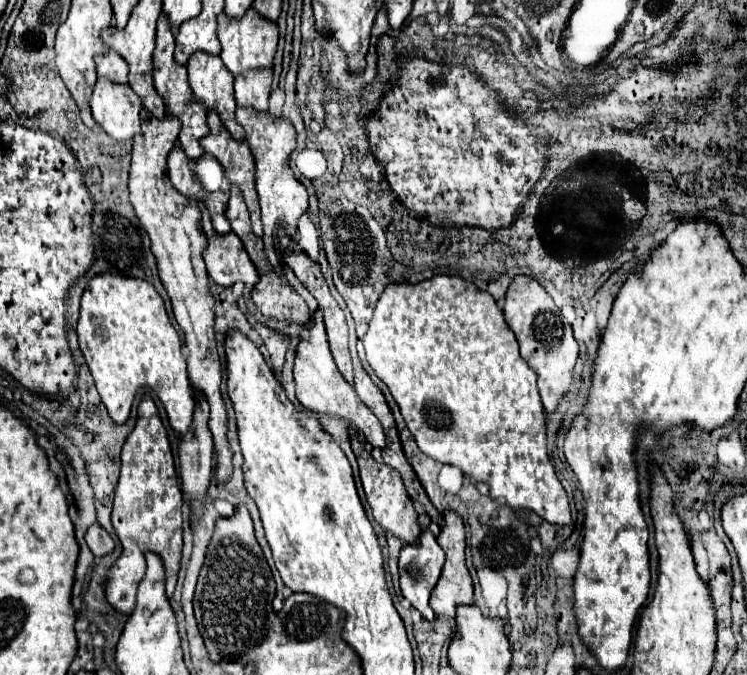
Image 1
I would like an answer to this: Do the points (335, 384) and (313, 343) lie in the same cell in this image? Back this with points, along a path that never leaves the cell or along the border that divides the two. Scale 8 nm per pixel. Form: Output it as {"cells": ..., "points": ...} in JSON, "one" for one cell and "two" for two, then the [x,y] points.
{"cells":"one","points":[[318,363]]}

